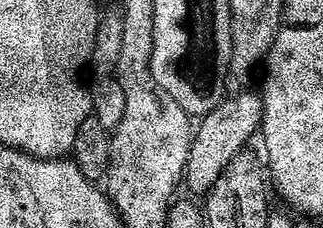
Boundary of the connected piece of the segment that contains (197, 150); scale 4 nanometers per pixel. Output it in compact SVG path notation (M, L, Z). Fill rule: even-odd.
M248 91L242 92L241 95L229 94L223 103L219 103L214 110L203 115L195 124L192 144L184 166L182 183L185 188L188 186L187 194L189 196L203 197L208 194L214 181L218 181L222 169L226 169L228 162L249 146L248 138L259 132L263 116L263 98L259 94L251 95Z

